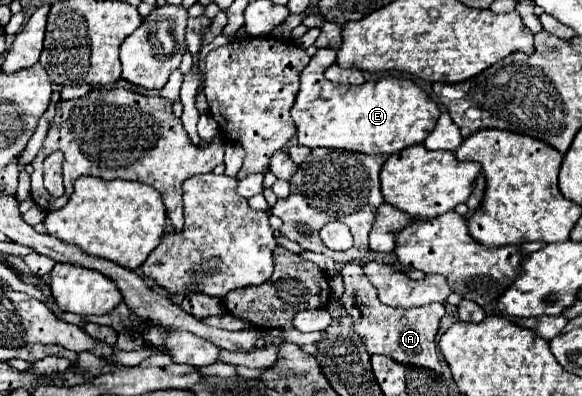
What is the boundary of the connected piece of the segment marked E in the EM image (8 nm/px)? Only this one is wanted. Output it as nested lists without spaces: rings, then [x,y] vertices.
[[[320,47],[300,73],[300,91],[292,107],[292,119],[298,127],[298,143],[310,149],[330,147],[360,151],[368,155],[392,155],[404,147],[422,143],[434,131],[440,109],[430,95],[410,79],[382,77],[362,85],[336,85],[324,77],[324,71],[336,62],[337,51]]]

